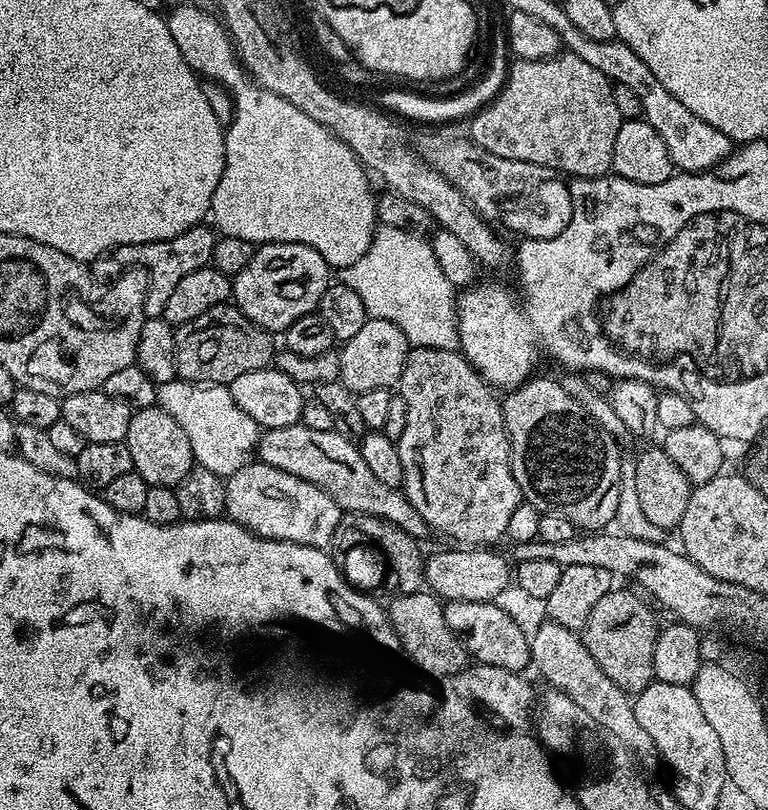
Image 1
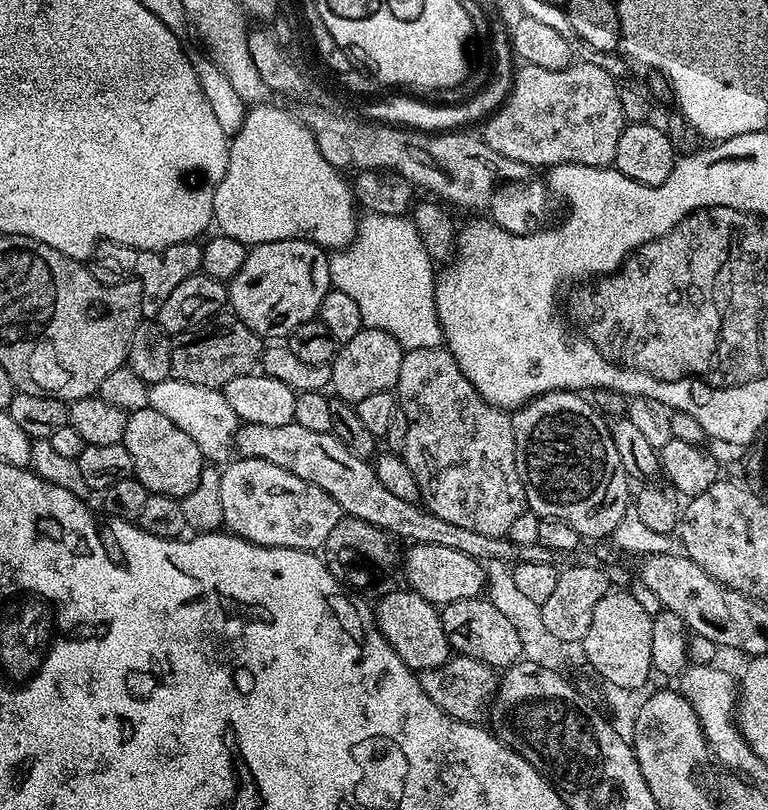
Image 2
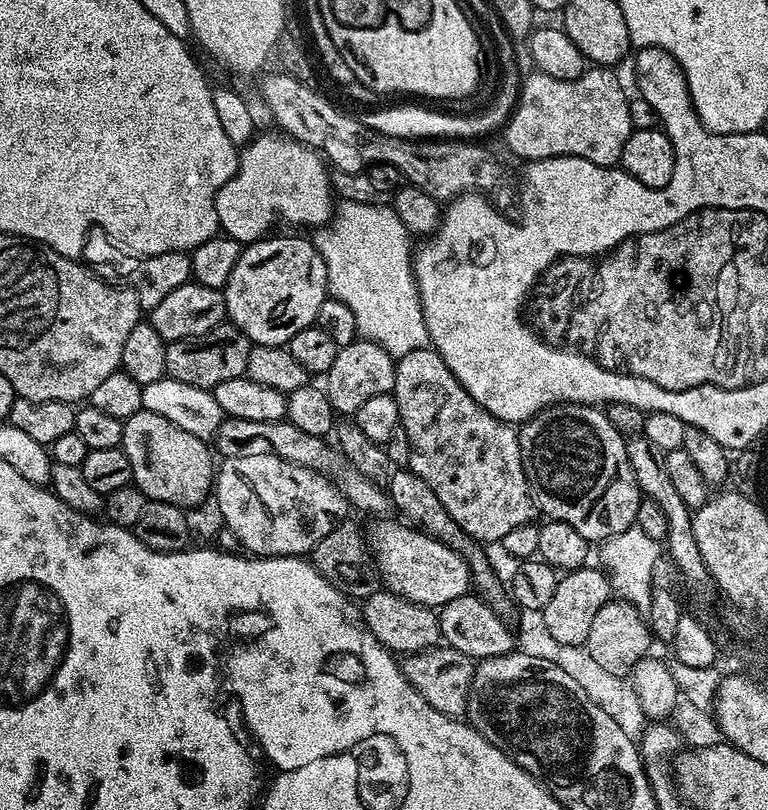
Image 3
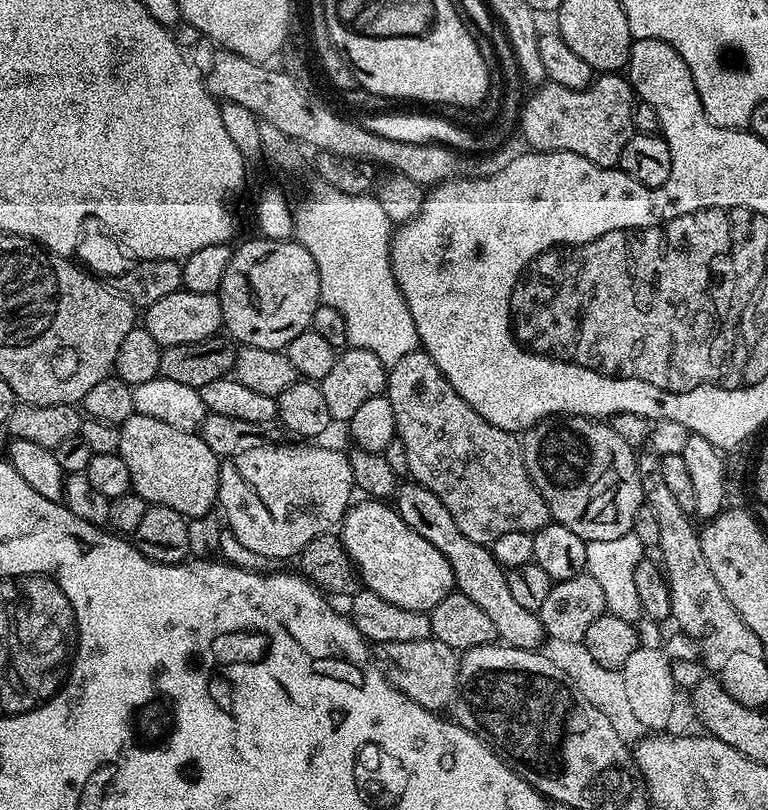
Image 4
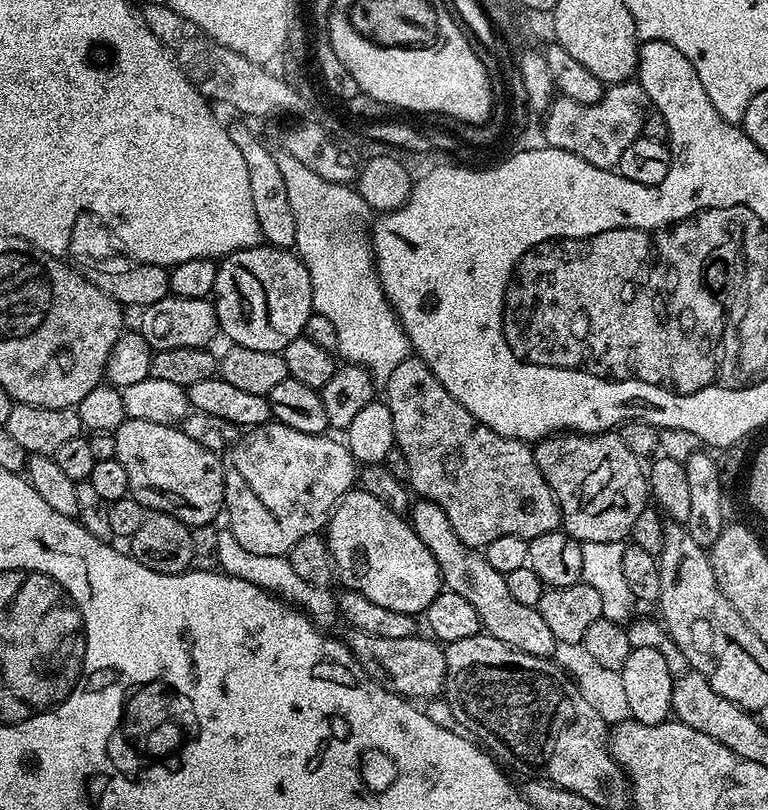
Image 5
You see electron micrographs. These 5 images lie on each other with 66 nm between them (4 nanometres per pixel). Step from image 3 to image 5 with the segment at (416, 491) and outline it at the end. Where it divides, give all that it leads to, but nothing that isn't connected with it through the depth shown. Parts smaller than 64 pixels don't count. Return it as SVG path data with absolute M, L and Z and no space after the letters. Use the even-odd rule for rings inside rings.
M417 499L410 509L410 523L418 538L422 538L426 550L434 554L434 562L438 562L443 587L466 598L466 602L470 602L470 606L478 610L481 629L487 635L531 656L555 657L557 642L550 626L546 626L545 620L542 619L542 614L536 608L522 606L522 602L510 598L510 589L506 587L504 573L494 570L494 566L486 562L481 549L470 547L466 542L462 542L462 538L458 538L458 534L454 534L450 518L442 514L442 506L429 500Z

